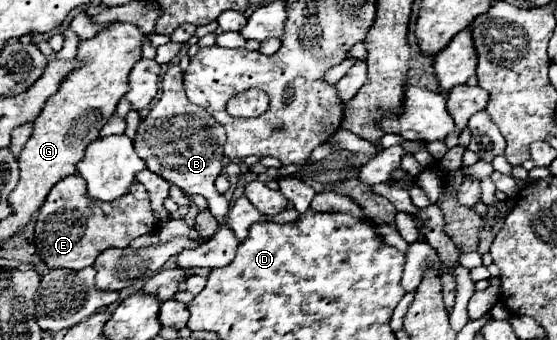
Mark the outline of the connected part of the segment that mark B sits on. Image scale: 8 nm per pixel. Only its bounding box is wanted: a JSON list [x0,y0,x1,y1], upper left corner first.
[134,66,228,224]

